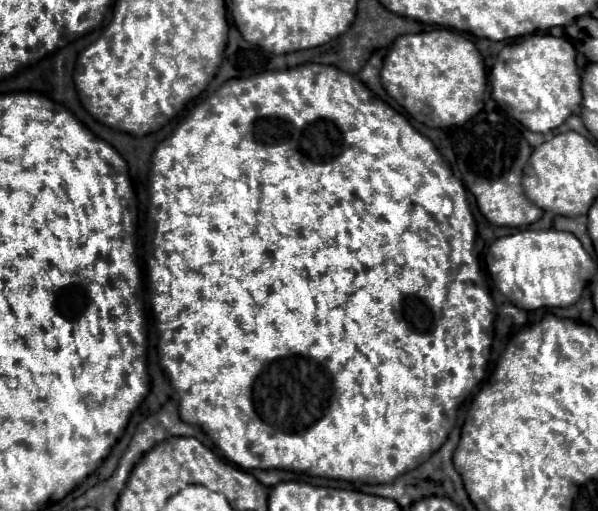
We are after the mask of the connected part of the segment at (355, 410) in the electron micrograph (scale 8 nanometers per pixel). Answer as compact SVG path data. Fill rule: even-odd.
M306 63L306 65L298 65L294 69L266 71L266 73L258 73L258 75L252 75L252 77L230 79L214 95L210 95L208 99L200 101L198 105L190 109L185 117L186 119L183 119L174 135L170 139L166 139L164 143L160 143L156 147L156 151L154 151L154 155L152 155L150 207L148 207L150 247L148 247L148 253L146 253L146 267L148 267L148 279L150 279L150 305L154 309L156 327L158 327L158 333L160 333L160 343L158 343L160 365L166 371L166 375L170 377L170 383L172 383L174 391L180 397L180 417L182 417L182 421L192 423L192 425L198 423L212 437L212 441L218 445L218 449L224 453L224 457L228 461L240 465L242 469L290 469L290 471L298 471L314 477L362 481L362 483L370 483L370 485L392 483L404 471L416 469L422 461L426 461L426 457L432 457L432 453L436 453L442 447L442 443L446 441L450 429L456 423L458 405L487 379L490 372L494 371L498 358L498 353L491 349L495 319L494 301L490 297L490 291L486 287L486 281L484 281L484 275L482 275L482 269L480 269L479 251L474 246L478 237L476 225L474 225L472 213L468 209L466 189L464 189L462 181L452 175L450 167L446 165L446 161L442 161L442 157L436 151L434 143L428 137L420 135L402 113L394 111L390 105L386 105L382 99L378 99L360 79L356 79L356 77L352 77L348 73L342 73L338 67L332 67L332 65ZM276 349L288 349L288 353L296 353L296 355L290 355L290 357L284 357L284 359L272 359L272 353L276 353Z

